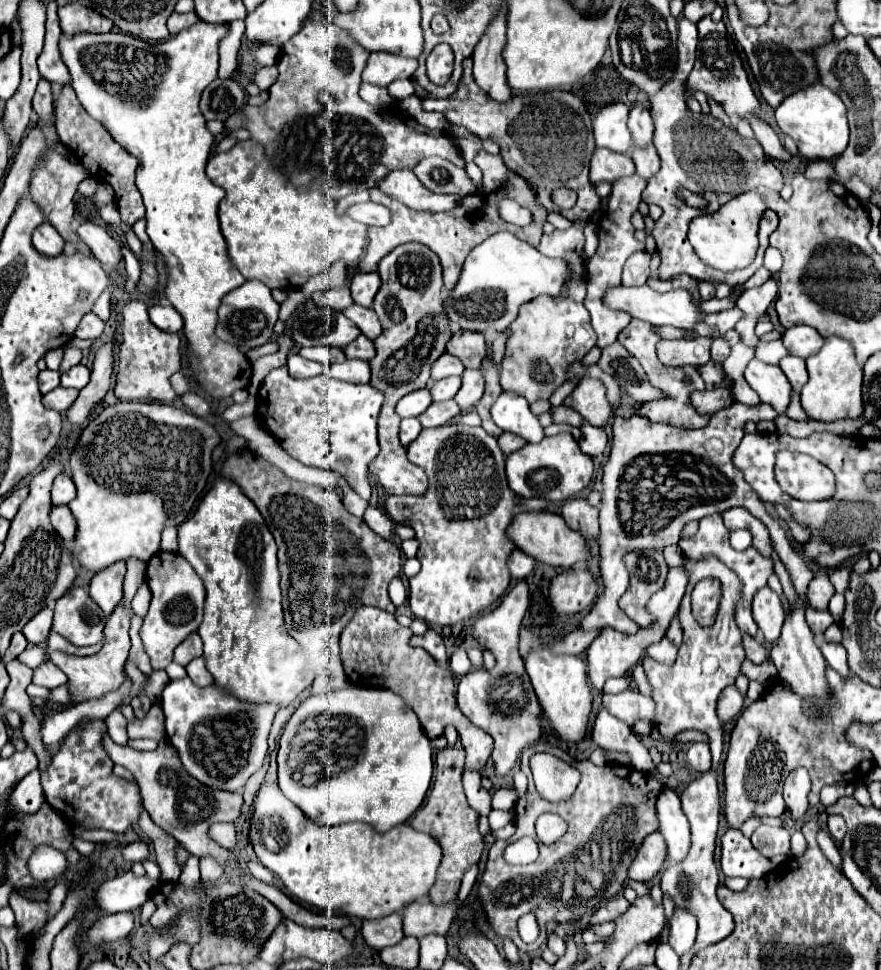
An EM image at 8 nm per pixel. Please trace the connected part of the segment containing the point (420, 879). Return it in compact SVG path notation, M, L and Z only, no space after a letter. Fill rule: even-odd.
M263 782L255 796L249 840L261 864L275 872L295 898L317 908L343 910L343 914L357 918L383 918L403 910L405 904L413 900L423 900L435 884L435 874L441 862L439 844L429 834L417 832L409 824L399 824L385 834L375 832L363 822L345 822L331 828L319 826L309 820L301 808L291 804L275 782Z

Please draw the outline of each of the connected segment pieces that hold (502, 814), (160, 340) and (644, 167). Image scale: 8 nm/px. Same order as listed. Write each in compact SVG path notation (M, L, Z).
M491 810L491 814L489 814L489 826L491 826L491 830L499 830L499 828L507 826L509 822L511 822L509 812L505 812L505 810Z
M129 300L123 306L121 320L121 346L119 346L119 370L115 396L123 402L165 402L171 404L177 394L171 386L171 376L181 372L181 338L155 328L147 316L147 306L141 300Z
M649 144L647 148L631 148L631 158L637 166L637 174L643 178L651 178L657 170L659 170L659 154L655 150L653 144Z

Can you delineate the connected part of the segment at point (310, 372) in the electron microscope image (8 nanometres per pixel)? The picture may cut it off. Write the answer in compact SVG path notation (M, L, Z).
M293 352L287 356L287 368L289 368L289 376L293 378L311 378L323 374L323 366L319 362L305 360Z

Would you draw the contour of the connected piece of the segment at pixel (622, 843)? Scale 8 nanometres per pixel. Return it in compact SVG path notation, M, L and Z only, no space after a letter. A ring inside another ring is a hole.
M533 744L533 746L525 748L523 754L521 754L521 770L529 776L529 790L527 790L525 798L517 800L517 804L515 804L517 822L529 820L529 836L535 836L535 820L537 820L537 816L541 812L555 812L569 824L569 830L567 830L567 834L561 840L557 840L551 846L539 844L539 858L533 864L527 864L527 866L511 866L511 864L507 864L503 860L505 844L503 844L503 840L497 840L491 846L491 850L489 850L485 872L483 872L481 884L479 884L481 910L485 912L491 930L499 938L511 938L521 952L531 952L531 954L537 952L541 948L541 944L547 940L547 930L545 930L547 920L557 920L557 922L567 922L563 918L577 920L577 918L581 918L587 912L587 908L593 910L593 908L597 908L603 902L603 898L609 900L619 890L623 890L625 880L627 880L627 868L629 868L639 844L643 842L643 838L647 834L651 834L651 832L655 832L659 828L659 822L657 822L657 816L655 816L655 802L657 802L657 796L661 792L661 784L651 774L637 772L637 770L633 770L629 766L619 766L619 764L595 766L591 760L581 760L581 762L569 760L571 766L581 772L581 782L579 782L575 794L569 800L563 800L563 802L557 802L557 804L545 802L537 794L537 790L533 786L533 780L531 780L529 758L535 752L549 752L549 748L547 748L547 744ZM529 910L537 912L537 922L539 922L539 930L541 930L537 942L533 942L533 944L525 944L519 938L519 934L517 934L517 920L523 914L527 914Z

